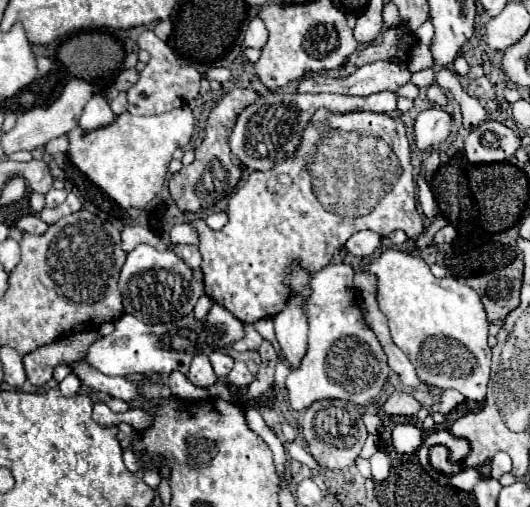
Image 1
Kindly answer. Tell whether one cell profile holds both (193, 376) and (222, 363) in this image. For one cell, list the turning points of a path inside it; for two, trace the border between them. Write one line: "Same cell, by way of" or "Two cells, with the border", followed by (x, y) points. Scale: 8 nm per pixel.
Two cells, with the border (209, 355), (210, 362), (212, 363), (212, 368), (214, 369), (214, 372), (220, 377), (220, 380)

